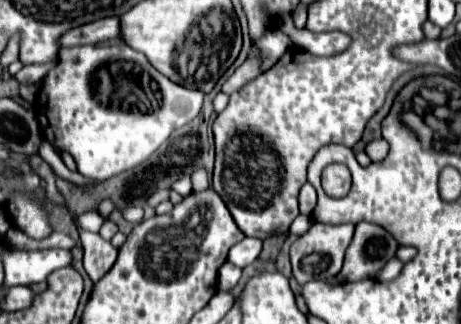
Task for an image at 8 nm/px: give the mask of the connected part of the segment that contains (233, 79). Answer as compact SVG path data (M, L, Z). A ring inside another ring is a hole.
M252 48L250 54L248 54L248 60L240 68L236 68L236 72L222 84L222 92L224 94L232 94L238 88L242 88L246 82L250 82L252 78L256 78L258 74L260 74L260 68L258 68L258 52L256 52L256 48Z

